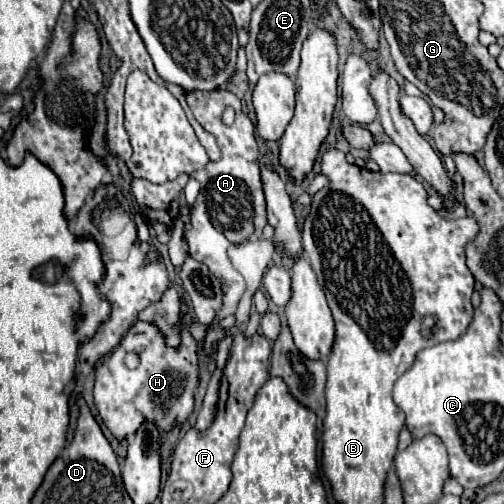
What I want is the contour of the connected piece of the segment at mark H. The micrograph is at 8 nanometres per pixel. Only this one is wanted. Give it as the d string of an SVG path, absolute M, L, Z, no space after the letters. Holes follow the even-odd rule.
M136 321L118 347L114 347L114 351L96 367L94 403L104 425L118 441L134 435L144 421L152 421L160 433L168 433L192 415L198 377L198 343L186 325L180 325L180 345L170 347L166 345L166 335L162 335L154 323ZM132 351L140 357L136 369L128 369L124 363L124 357Z

